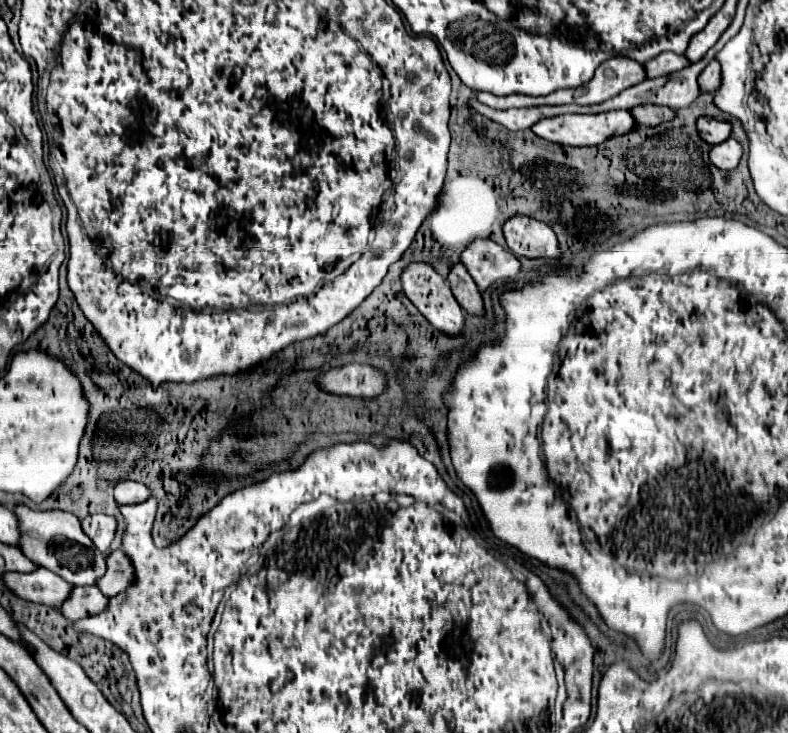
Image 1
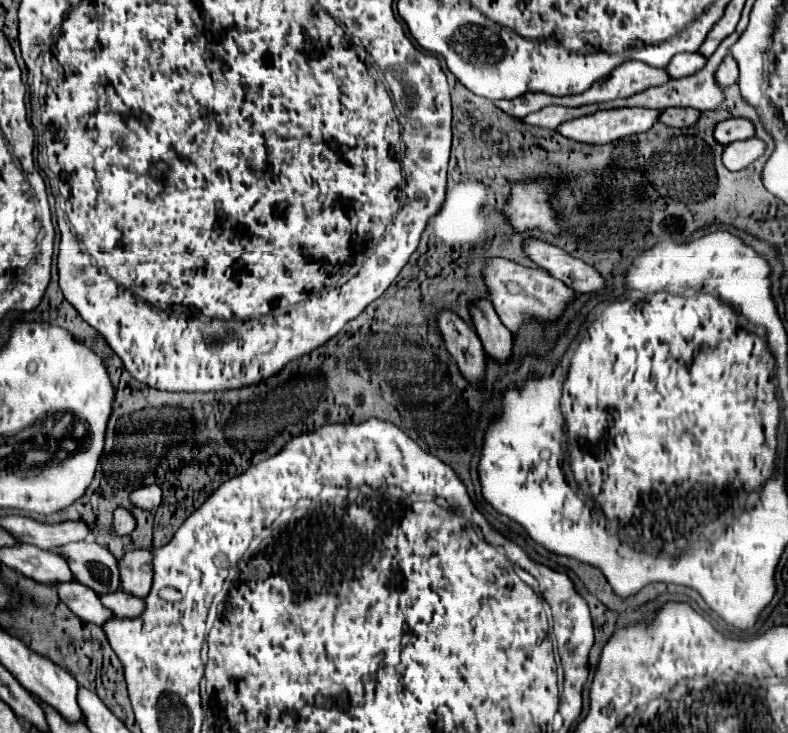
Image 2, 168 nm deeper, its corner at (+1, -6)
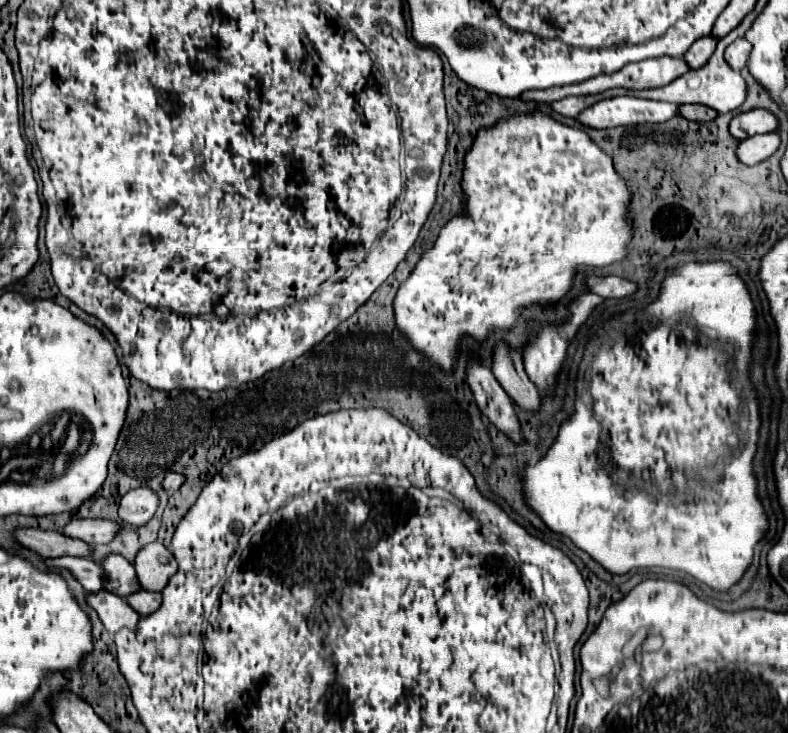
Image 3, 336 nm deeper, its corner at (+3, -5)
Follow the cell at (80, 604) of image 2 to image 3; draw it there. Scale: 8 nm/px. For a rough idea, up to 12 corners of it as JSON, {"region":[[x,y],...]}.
{"region":[[110,591],[86,593],[110,633],[138,627],[140,613]]}

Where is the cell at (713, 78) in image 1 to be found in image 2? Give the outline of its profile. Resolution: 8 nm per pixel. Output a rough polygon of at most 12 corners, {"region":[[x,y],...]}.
{"region":[[730,54],[720,62],[714,78],[720,88],[738,80],[738,64]]}

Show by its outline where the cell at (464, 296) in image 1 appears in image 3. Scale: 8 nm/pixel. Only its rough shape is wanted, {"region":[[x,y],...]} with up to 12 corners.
{"region":[[498,343],[492,373],[524,411],[540,409],[536,385],[522,355]]}

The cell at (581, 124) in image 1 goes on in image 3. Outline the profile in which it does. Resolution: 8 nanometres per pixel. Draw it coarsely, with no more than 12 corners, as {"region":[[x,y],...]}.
{"region":[[612,97],[578,119],[596,129],[664,123],[676,103]]}

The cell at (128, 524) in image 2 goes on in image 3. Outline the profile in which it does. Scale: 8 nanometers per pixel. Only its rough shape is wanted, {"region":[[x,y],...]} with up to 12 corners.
{"region":[[150,487],[128,491],[120,501],[126,525],[146,525],[158,509]]}

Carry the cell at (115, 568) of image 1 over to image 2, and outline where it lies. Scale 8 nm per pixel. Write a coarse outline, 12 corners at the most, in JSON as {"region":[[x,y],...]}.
{"region":[[148,550],[118,560],[120,586],[144,598],[152,584]]}

